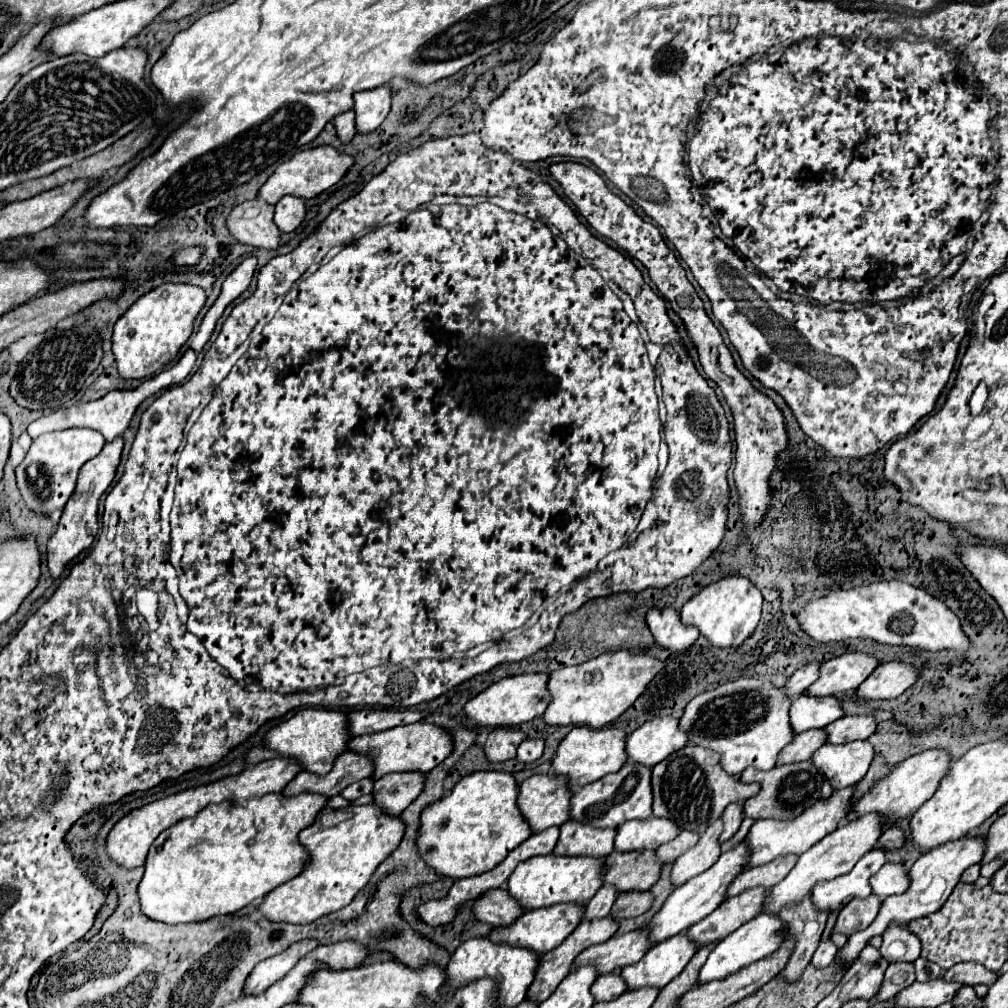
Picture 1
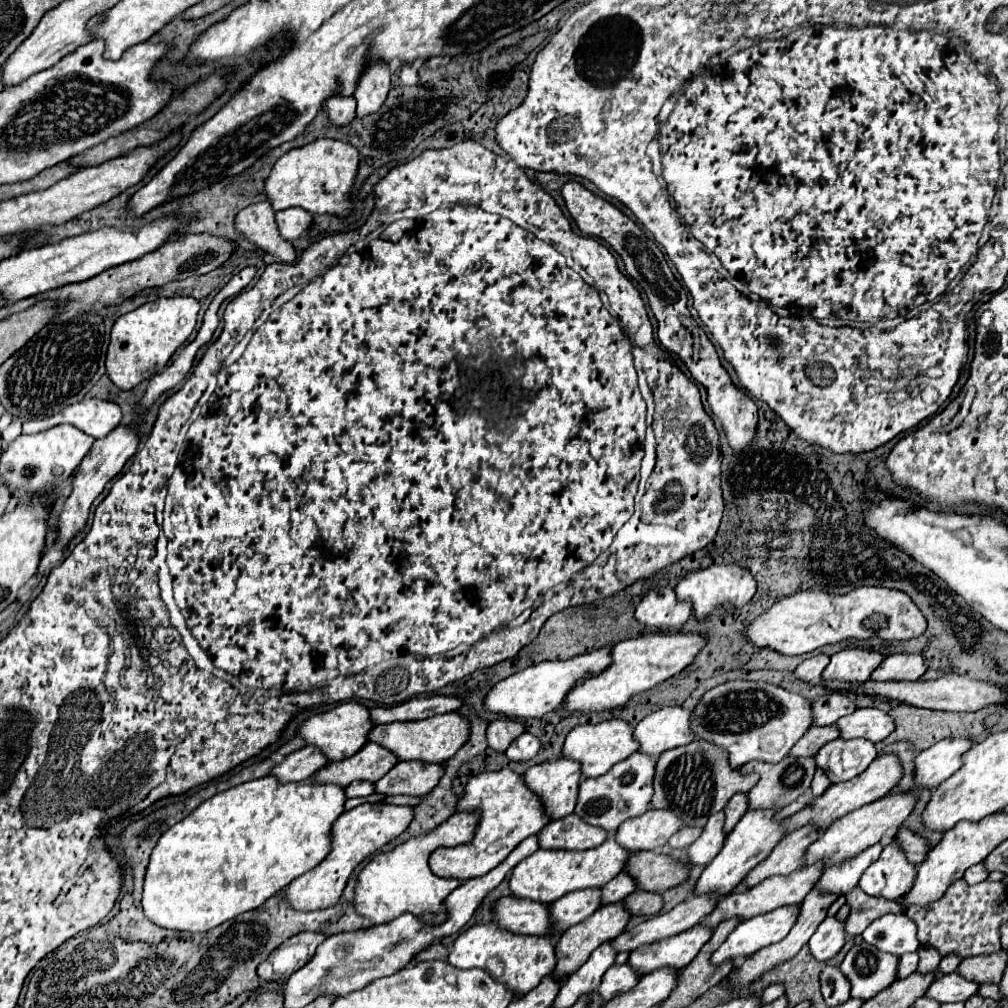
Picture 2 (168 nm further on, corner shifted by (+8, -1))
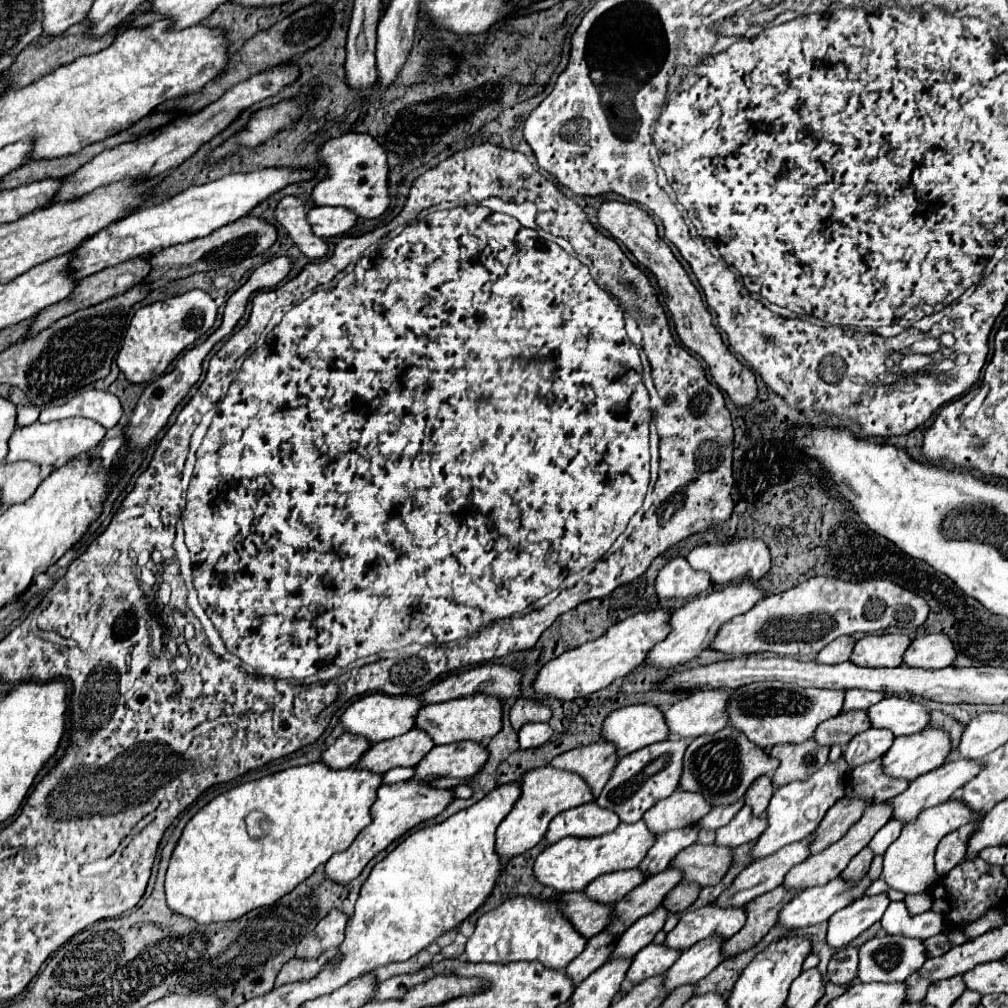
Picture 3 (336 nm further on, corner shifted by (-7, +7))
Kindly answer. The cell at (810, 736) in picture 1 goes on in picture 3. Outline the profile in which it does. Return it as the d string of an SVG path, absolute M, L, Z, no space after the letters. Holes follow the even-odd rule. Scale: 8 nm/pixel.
M841 711L837 717L831 717L819 725L815 731L815 741L819 745L847 745L851 737L871 727L871 721L867 721L867 711Z

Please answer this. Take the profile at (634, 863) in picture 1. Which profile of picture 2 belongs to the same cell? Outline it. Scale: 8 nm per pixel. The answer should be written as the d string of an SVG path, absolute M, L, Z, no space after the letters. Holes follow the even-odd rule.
M638 851L630 853L624 871L636 877L636 885L642 891L656 891L662 893L670 887L676 887L688 877L688 871L678 861L670 859L668 855L654 853L654 851Z

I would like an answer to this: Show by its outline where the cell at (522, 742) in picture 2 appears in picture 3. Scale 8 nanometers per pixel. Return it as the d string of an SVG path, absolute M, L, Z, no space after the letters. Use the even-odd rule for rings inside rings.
M527 723L517 731L519 747L521 749L535 749L549 741L553 735L553 729L547 723Z

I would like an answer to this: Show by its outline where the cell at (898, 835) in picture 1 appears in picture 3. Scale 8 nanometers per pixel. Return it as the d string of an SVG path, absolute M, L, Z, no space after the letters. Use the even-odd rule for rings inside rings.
M949 833L941 839L939 847L937 847L937 855L935 855L935 865L939 865L941 871L939 877L943 877L943 873L949 873L955 865L963 863L967 855L967 841L961 841L957 833Z

